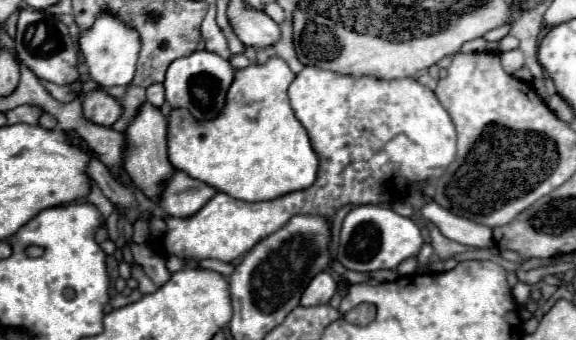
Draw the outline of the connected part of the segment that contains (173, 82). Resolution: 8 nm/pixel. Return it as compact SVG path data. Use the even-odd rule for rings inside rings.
M195 51L175 59L165 75L165 101L175 107L185 107L195 119L213 119L225 105L225 93L233 81L233 67L223 57L211 51Z

